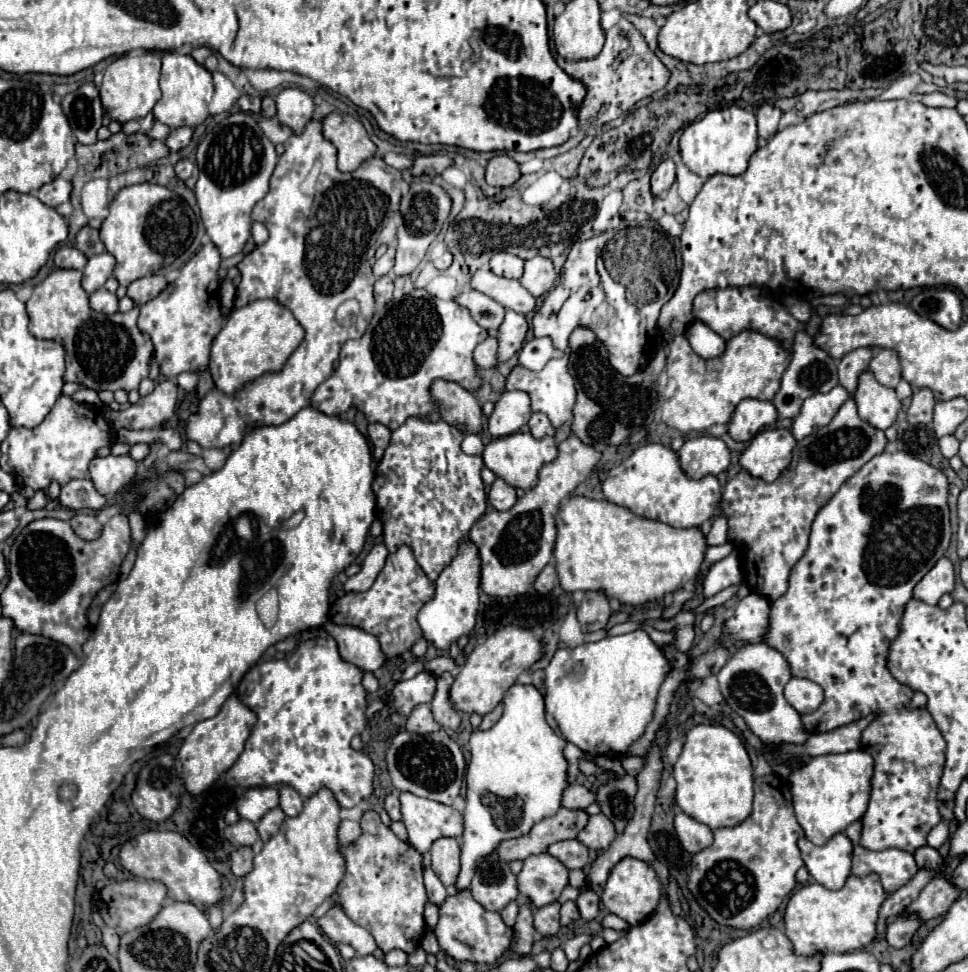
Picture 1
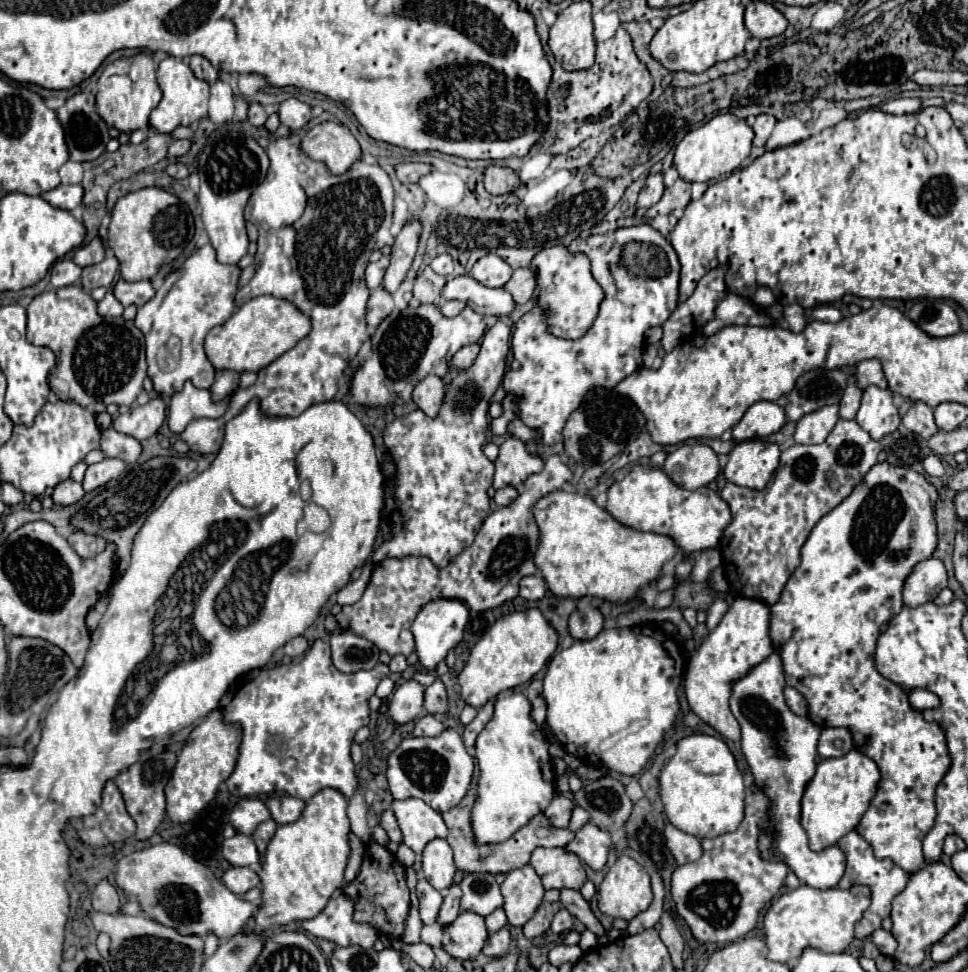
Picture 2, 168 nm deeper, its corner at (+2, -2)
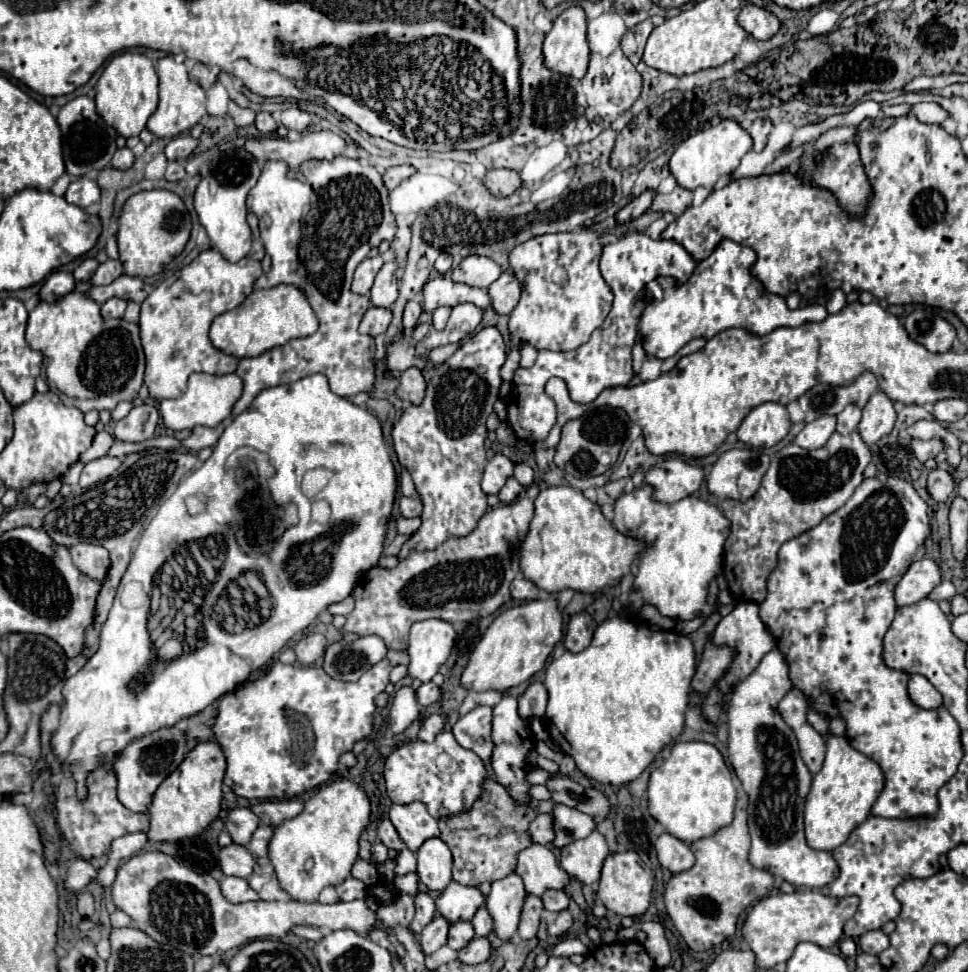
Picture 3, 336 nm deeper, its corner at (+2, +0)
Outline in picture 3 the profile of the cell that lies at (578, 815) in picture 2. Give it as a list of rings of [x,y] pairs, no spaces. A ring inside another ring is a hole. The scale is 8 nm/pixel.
[[[556,804],[552,808],[552,818],[554,818],[554,842],[552,842],[554,848],[564,848],[574,840],[586,838],[596,828],[592,816],[576,808],[568,808],[564,804]]]

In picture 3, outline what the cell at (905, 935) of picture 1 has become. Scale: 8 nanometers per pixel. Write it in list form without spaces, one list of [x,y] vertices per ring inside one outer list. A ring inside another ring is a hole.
[[[874,930],[874,932],[866,932],[858,938],[858,948],[866,954],[880,954],[890,946],[888,936],[882,930]]]

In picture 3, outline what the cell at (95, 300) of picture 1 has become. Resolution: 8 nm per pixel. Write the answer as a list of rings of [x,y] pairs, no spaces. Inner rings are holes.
[[[110,298],[106,304],[102,304],[102,318],[108,320],[108,318],[122,318],[124,316],[124,310],[126,310],[126,300],[122,298]]]

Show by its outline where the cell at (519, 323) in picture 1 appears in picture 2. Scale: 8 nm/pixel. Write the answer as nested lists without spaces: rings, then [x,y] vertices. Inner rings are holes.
[[[498,320],[482,338],[478,358],[468,370],[448,384],[446,400],[438,418],[428,418],[422,410],[414,410],[394,418],[384,430],[384,444],[396,466],[396,474],[386,484],[384,520],[390,524],[392,538],[384,542],[372,556],[378,564],[386,558],[402,558],[408,554],[428,556],[438,568],[460,554],[474,542],[482,522],[490,514],[490,498],[486,494],[492,484],[494,464],[484,456],[482,444],[488,430],[488,404],[506,372],[510,352],[510,326]]]

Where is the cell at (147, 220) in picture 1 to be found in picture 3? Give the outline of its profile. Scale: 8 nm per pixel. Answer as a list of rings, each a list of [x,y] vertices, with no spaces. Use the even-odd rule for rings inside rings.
[[[148,190],[138,192],[126,200],[120,214],[118,228],[118,250],[124,272],[136,278],[148,278],[160,274],[166,264],[170,264],[186,246],[190,238],[190,214],[182,198],[168,190]]]

